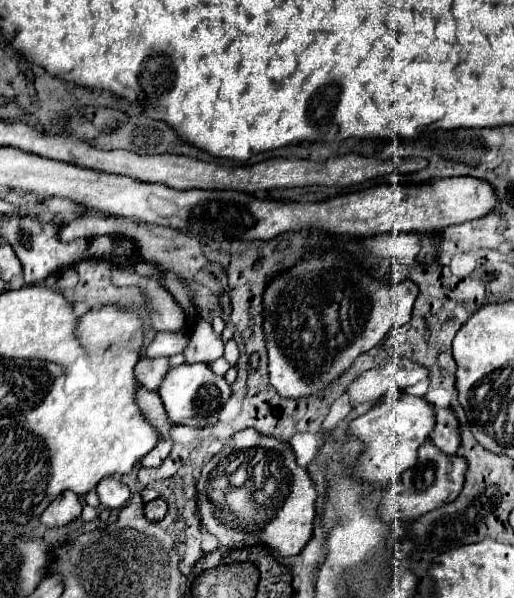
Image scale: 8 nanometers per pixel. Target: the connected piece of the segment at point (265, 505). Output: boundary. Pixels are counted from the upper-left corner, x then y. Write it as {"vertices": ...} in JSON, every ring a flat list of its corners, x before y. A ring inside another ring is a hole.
{"vertices":[[252,428,242,430,232,436,230,444,226,444,212,460,202,468,198,484,196,484,198,500,198,512,202,516,204,528,218,538,218,542,226,548,252,548,252,546,268,546,272,548,278,556,288,558,296,556,312,538,312,528,314,528,314,518,316,518,316,498,318,490,316,484,312,482,310,474,306,468,296,464,294,450,288,442,276,440,272,436,264,436],[210,468,246,468,246,480,240,486,228,484,226,492,214,492,214,480,210,484]]}

